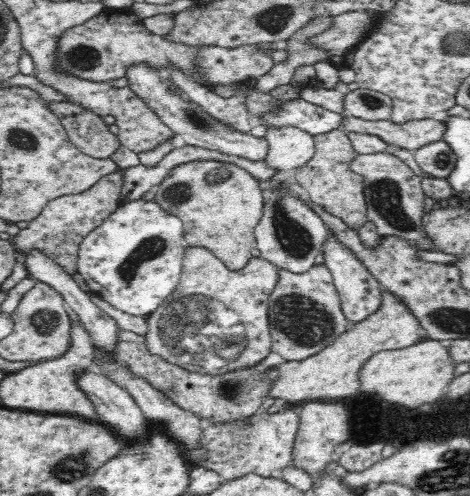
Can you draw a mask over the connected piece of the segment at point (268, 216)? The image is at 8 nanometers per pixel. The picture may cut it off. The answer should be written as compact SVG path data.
M290 176L284 177L283 190L271 190L268 202L264 203L261 220L254 230L256 247L260 257L272 262L279 271L289 270L295 274L303 274L315 266L317 256L323 250L324 242L331 234L316 212L313 212L301 199L290 194Z

